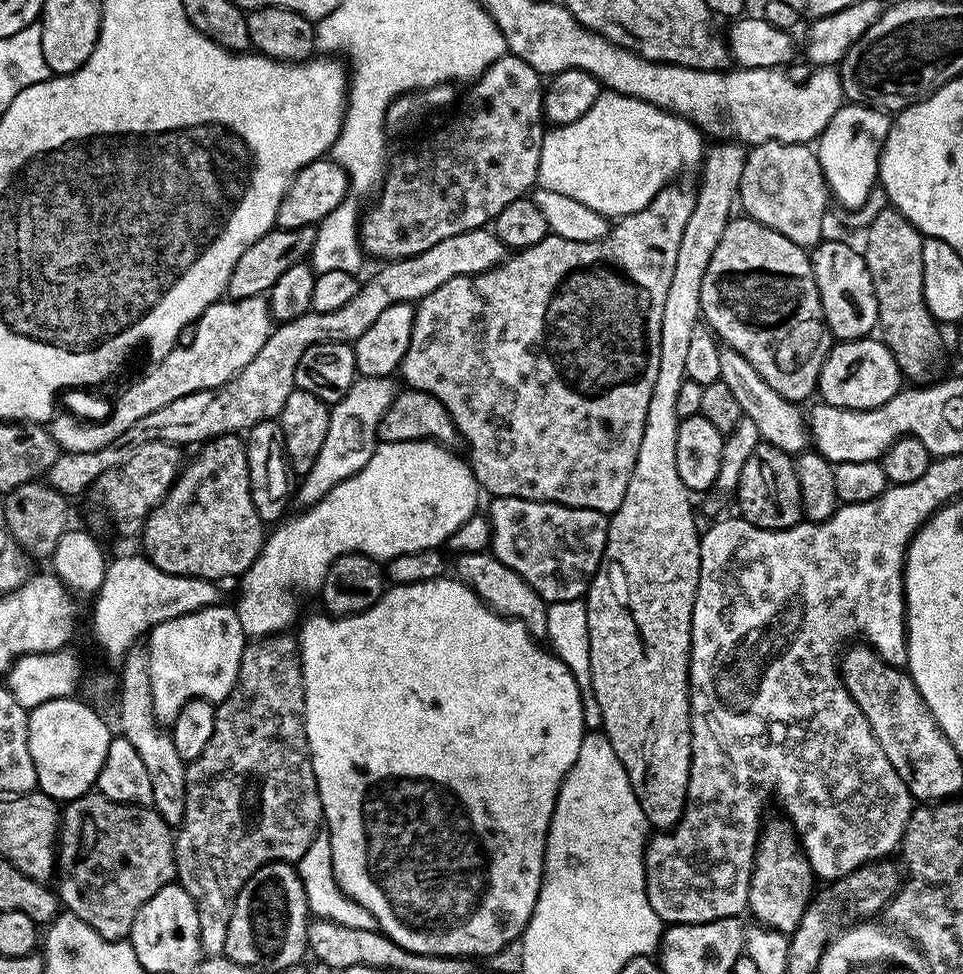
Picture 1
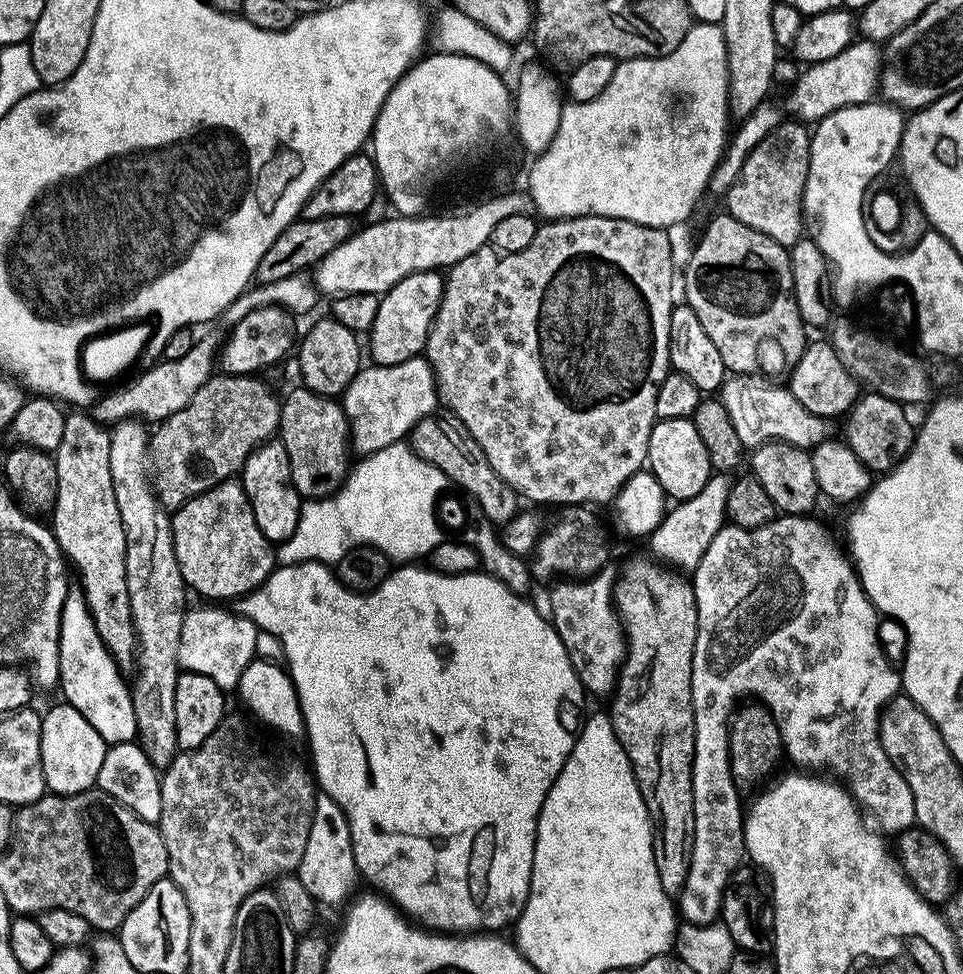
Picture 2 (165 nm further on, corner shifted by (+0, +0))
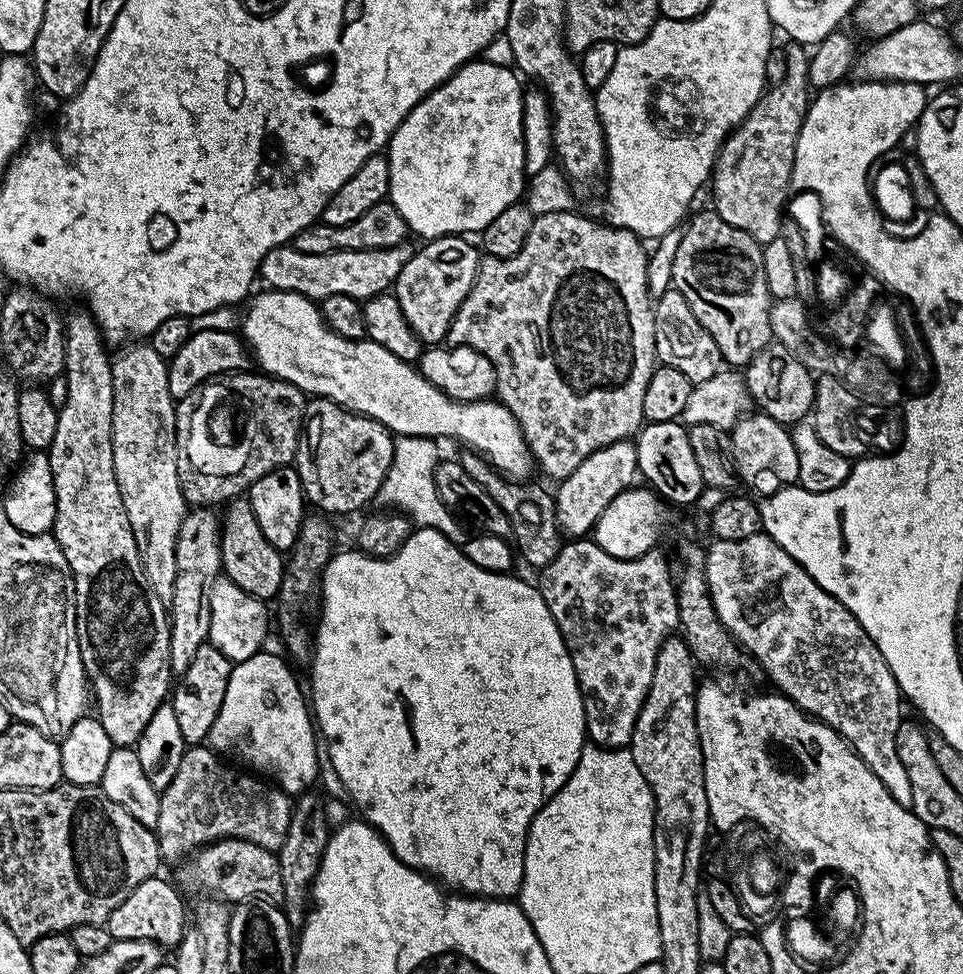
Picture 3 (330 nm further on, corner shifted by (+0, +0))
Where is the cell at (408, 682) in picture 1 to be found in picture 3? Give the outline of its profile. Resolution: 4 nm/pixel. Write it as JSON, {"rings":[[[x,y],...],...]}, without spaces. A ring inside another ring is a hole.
{"rings":[[[420,526],[399,550],[381,560],[359,550],[337,551],[333,555],[320,578],[322,603],[310,657],[310,708],[319,735],[328,739],[328,760],[341,786],[348,791],[347,799],[354,808],[356,803],[357,810],[361,812],[357,813],[364,823],[371,824],[384,837],[390,850],[403,864],[423,870],[457,893],[503,900],[515,897],[520,891],[524,880],[524,847],[533,818],[570,778],[586,747],[584,703],[570,654],[550,610],[546,610],[539,587],[519,580],[516,574],[491,572],[482,570],[482,566],[474,566],[474,562],[466,558],[461,545],[448,538],[431,526]]]}

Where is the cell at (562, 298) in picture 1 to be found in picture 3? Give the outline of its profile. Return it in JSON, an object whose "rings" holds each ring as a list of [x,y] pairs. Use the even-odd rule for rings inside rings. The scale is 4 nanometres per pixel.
{"rings":[[[576,210],[535,217],[530,226],[530,238],[526,238],[526,246],[522,246],[522,250],[518,250],[516,256],[503,260],[497,256],[485,255],[481,259],[474,278],[474,286],[470,286],[470,294],[466,294],[462,306],[458,306],[458,314],[454,314],[446,337],[449,345],[465,344],[468,348],[478,350],[486,358],[490,358],[496,371],[495,395],[499,403],[505,404],[510,414],[514,414],[524,435],[526,446],[532,452],[535,467],[539,471],[541,468],[554,480],[553,482],[561,482],[573,474],[574,470],[577,470],[578,466],[595,451],[602,450],[603,447],[619,440],[631,441],[639,433],[645,423],[642,401],[646,395],[646,385],[650,382],[653,370],[658,366],[654,338],[654,300],[648,294],[649,253],[646,251],[645,241],[630,230],[604,224],[599,224],[588,216],[579,216]]]}

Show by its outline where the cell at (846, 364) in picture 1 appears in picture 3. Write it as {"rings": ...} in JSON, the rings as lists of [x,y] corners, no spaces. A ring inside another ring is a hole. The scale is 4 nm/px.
{"rings":[[[779,346],[763,348],[743,369],[742,375],[751,396],[751,403],[756,408],[760,407],[757,409],[763,415],[774,418],[774,422],[785,426],[809,419],[816,401],[817,377],[813,369],[805,366],[792,353]]]}

